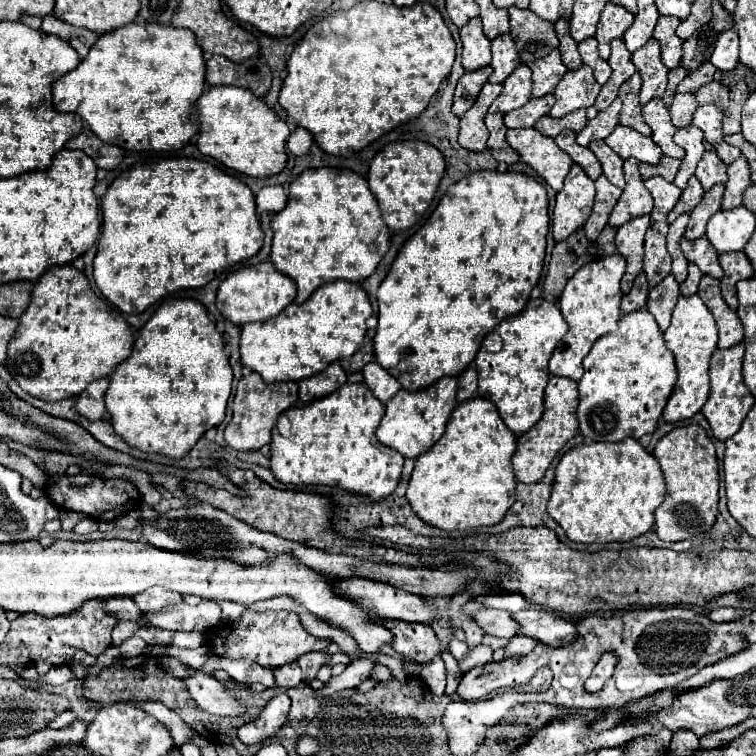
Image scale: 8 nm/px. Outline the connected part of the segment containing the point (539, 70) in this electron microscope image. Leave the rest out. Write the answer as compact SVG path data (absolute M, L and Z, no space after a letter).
M553 49L547 57L531 63L529 69L533 71L533 97L543 97L547 93L553 93L555 85L567 73L567 67L563 65L557 49Z

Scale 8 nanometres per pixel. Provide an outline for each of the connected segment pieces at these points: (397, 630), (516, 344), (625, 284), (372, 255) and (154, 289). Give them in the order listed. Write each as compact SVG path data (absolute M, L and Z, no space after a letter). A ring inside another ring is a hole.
M377 619L377 621L383 623L393 633L391 647L397 653L417 663L429 663L435 657L441 657L445 651L439 637L429 625L407 623L407 621L397 621L397 619Z
M543 297L531 299L527 307L503 319L495 331L503 339L503 349L499 353L477 353L475 369L479 373L479 395L497 405L499 415L505 425L521 435L531 429L543 415L543 393L549 381L547 361L559 343L559 339L567 333L567 321L563 319L559 307L555 303L545 301Z
M635 217L621 225L615 235L617 251L627 259L627 271L621 279L621 291L627 293L633 285L633 279L643 267L643 235L649 227L649 217Z
M319 167L297 175L289 185L285 209L273 215L271 229L273 247L269 259L277 271L297 283L295 303L307 301L323 283L335 279L359 283L367 279L389 247L389 229L385 227L377 201L367 181L351 169Z
M161 159L153 165L125 169L101 199L103 227L93 261L99 291L123 313L143 313L149 305L179 289L195 289L213 281L227 267L253 257L263 245L263 231L251 189L237 177L201 159Z

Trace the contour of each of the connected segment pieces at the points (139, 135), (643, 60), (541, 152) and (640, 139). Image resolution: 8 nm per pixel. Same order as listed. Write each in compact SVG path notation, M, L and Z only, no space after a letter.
M129 23L97 37L89 55L51 87L57 111L77 113L99 139L129 151L177 151L197 133L191 111L205 89L203 51L189 29Z
M649 39L649 43L645 47L637 49L631 55L631 61L635 63L635 67L643 79L641 93L639 93L641 105L649 103L653 97L663 97L663 93L665 93L669 69L665 69L659 55L661 55L661 45L657 43L657 39Z
M509 129L507 141L519 153L521 161L535 169L549 187L563 187L573 161L551 137L541 135L537 129Z
M617 125L615 131L605 139L605 143L621 157L621 159L629 159L635 157L641 163L649 163L655 165L663 153L657 147L657 143L651 137L645 137L641 133L637 133L635 129Z

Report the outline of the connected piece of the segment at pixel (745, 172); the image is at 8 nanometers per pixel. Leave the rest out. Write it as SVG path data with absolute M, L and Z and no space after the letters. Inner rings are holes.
M741 155L737 161L733 161L733 163L729 165L727 173L729 173L729 181L727 181L727 185L725 185L725 195L723 195L721 209L735 209L735 207L741 205L743 191L751 185L747 159Z

